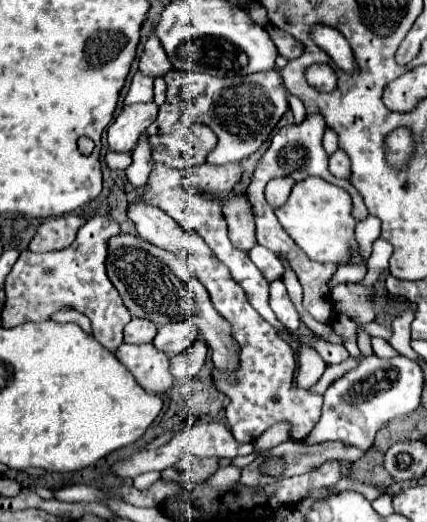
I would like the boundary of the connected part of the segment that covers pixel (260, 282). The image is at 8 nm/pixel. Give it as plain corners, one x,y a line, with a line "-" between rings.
154,163
152,173
148,177
148,183
146,183
146,191
142,195
142,201
148,203
148,205
152,203
154,207
172,215
172,219
182,229
200,235
208,243
212,253
230,269
232,279
244,289
248,303
260,313
260,317
264,321
268,321
276,331
288,333
280,327
280,321
274,317
274,313
268,305
268,281
258,271
258,267
250,261
248,253
236,249
228,239
228,225
226,225
224,215
222,215
218,197
224,195
224,193
230,193
236,187
236,183
242,179
242,173
244,173
244,169
238,163
228,163
228,165
222,165
222,167
204,163
204,165
188,167
188,169
182,169
182,171
170,169
164,163

